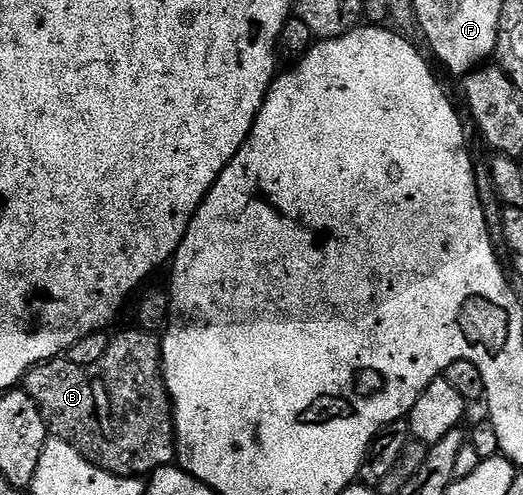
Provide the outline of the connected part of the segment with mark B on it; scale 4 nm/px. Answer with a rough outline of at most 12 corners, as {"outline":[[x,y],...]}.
{"outline":[[158,334],[28,371],[50,438],[126,479],[175,459]]}

